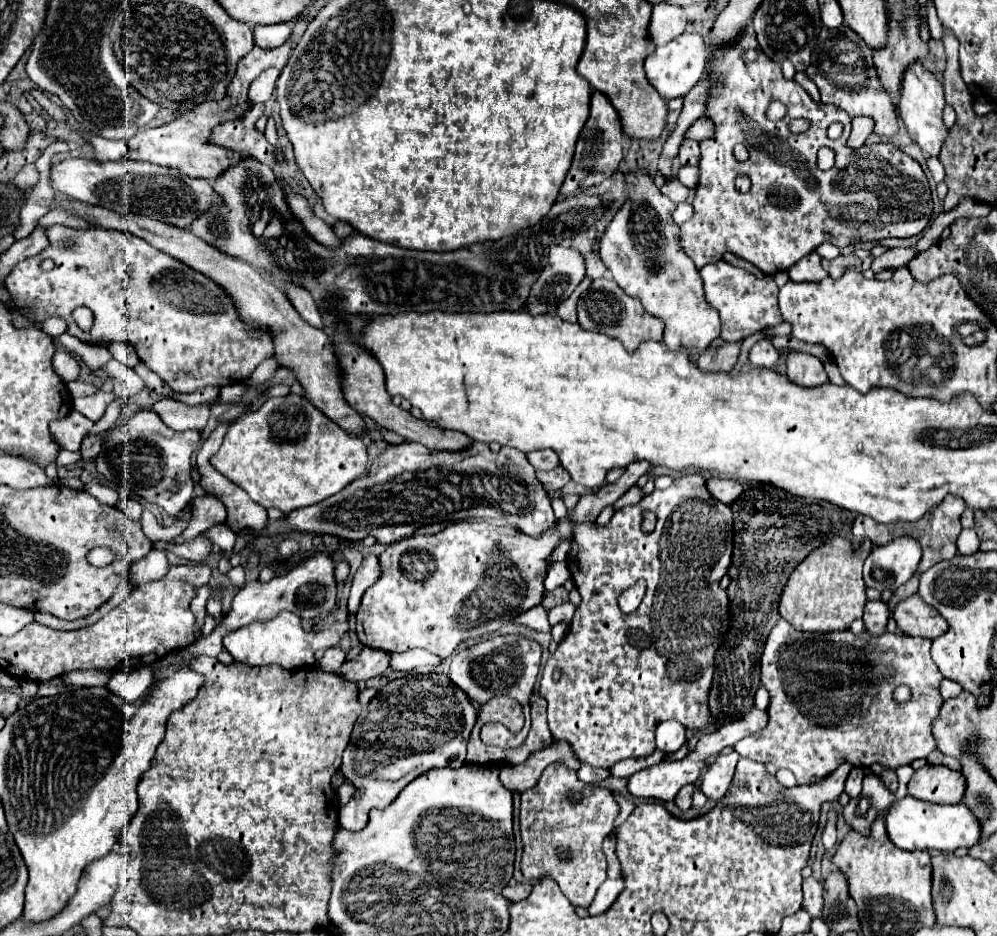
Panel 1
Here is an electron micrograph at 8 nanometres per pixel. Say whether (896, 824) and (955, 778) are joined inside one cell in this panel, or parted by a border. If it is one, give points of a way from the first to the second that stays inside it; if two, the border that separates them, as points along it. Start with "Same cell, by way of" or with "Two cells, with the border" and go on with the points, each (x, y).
Two cells, with the border (908, 794), (912, 798), (916, 797), (921, 801), (929, 801), (929, 803), (956, 805), (957, 803), (962, 802)

